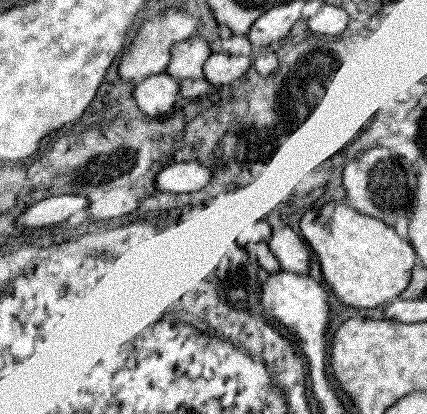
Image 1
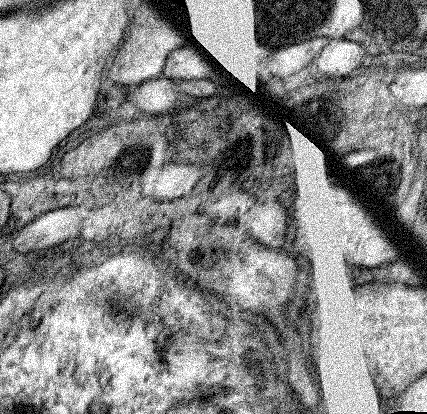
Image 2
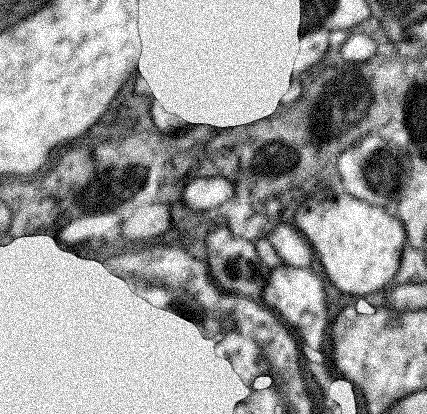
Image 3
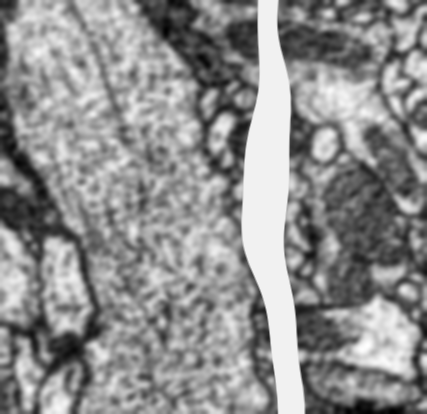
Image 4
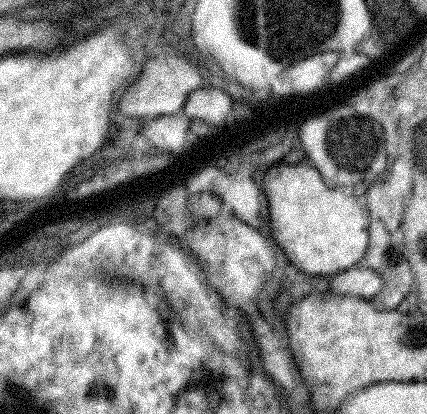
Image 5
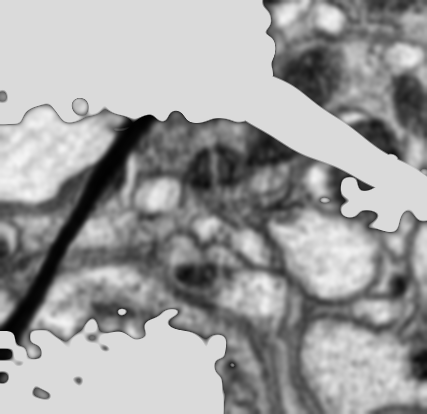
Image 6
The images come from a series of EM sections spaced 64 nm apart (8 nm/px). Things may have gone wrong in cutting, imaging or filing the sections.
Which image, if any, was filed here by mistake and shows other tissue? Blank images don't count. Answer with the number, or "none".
4

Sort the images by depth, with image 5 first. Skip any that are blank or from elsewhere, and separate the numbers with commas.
5, 2, 6, 1, 3

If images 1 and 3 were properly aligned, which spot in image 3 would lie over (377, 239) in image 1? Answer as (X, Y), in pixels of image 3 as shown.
(362, 221)

